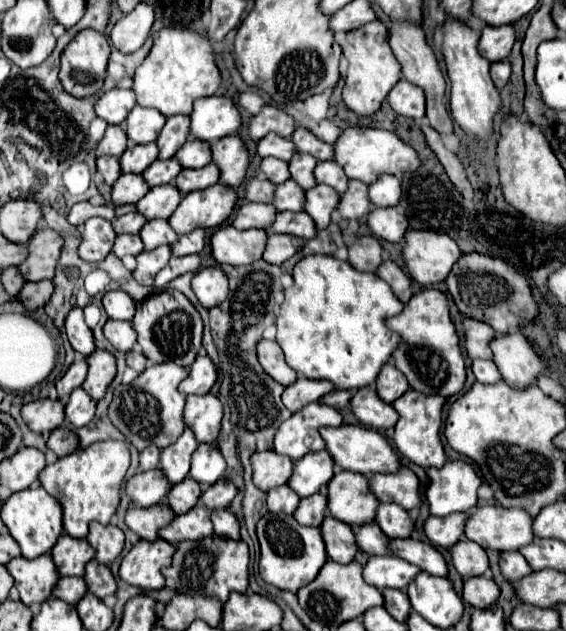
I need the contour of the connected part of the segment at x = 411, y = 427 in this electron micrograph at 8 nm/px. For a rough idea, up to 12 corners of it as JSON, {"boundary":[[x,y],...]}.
{"boundary":[[408,390],[394,448],[422,468],[442,468],[442,396]]}

